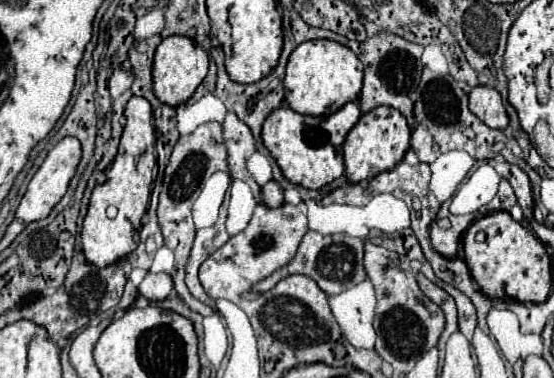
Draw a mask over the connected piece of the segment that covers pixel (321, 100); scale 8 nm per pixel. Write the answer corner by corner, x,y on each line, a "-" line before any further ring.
308,40
288,58
284,92
292,110
310,116
328,116
346,102
358,100
362,88
362,62
356,54
334,40

